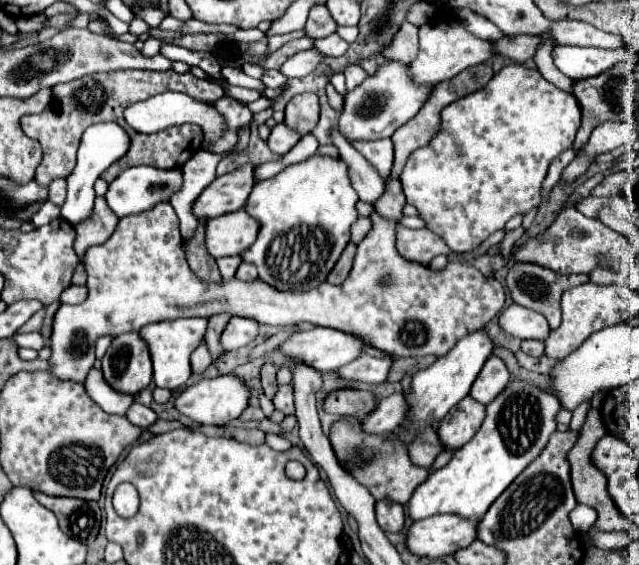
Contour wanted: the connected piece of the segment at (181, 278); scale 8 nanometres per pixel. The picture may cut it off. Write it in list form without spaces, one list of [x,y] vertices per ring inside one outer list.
[[[160,202],[152,210],[142,214],[120,218],[114,234],[100,246],[94,246],[86,252],[84,266],[88,272],[88,298],[78,306],[62,304],[54,316],[52,330],[52,374],[60,380],[84,382],[88,370],[92,368],[92,348],[96,340],[104,334],[118,336],[124,332],[138,332],[142,326],[162,320],[190,318],[202,316],[210,318],[214,314],[228,312],[232,316],[254,318],[260,324],[268,326],[296,326],[300,322],[308,322],[312,326],[334,328],[346,334],[360,338],[364,344],[378,348],[390,354],[394,360],[408,356],[444,356],[460,336],[468,334],[468,330],[482,330],[486,322],[490,322],[504,306],[504,288],[496,278],[484,276],[472,264],[462,260],[450,260],[442,270],[432,270],[420,262],[410,262],[402,258],[394,246],[394,226],[396,222],[384,222],[376,212],[372,212],[374,228],[360,242],[354,268],[348,278],[340,286],[332,286],[328,282],[312,288],[308,292],[280,292],[266,282],[250,280],[242,282],[238,278],[222,280],[222,282],[202,282],[188,266],[182,236],[178,230],[178,218],[172,210],[170,202]]]

